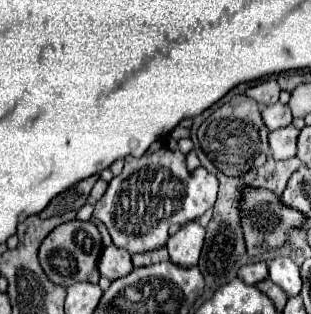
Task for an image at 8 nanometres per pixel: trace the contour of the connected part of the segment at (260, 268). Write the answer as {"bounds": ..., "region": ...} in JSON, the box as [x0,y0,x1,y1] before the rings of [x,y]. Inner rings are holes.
{"bounds":[238,263,268,285],"region":[[[250,263],[238,269],[238,277],[248,283],[248,285],[256,285],[260,281],[264,281],[268,277],[268,263]]]}

